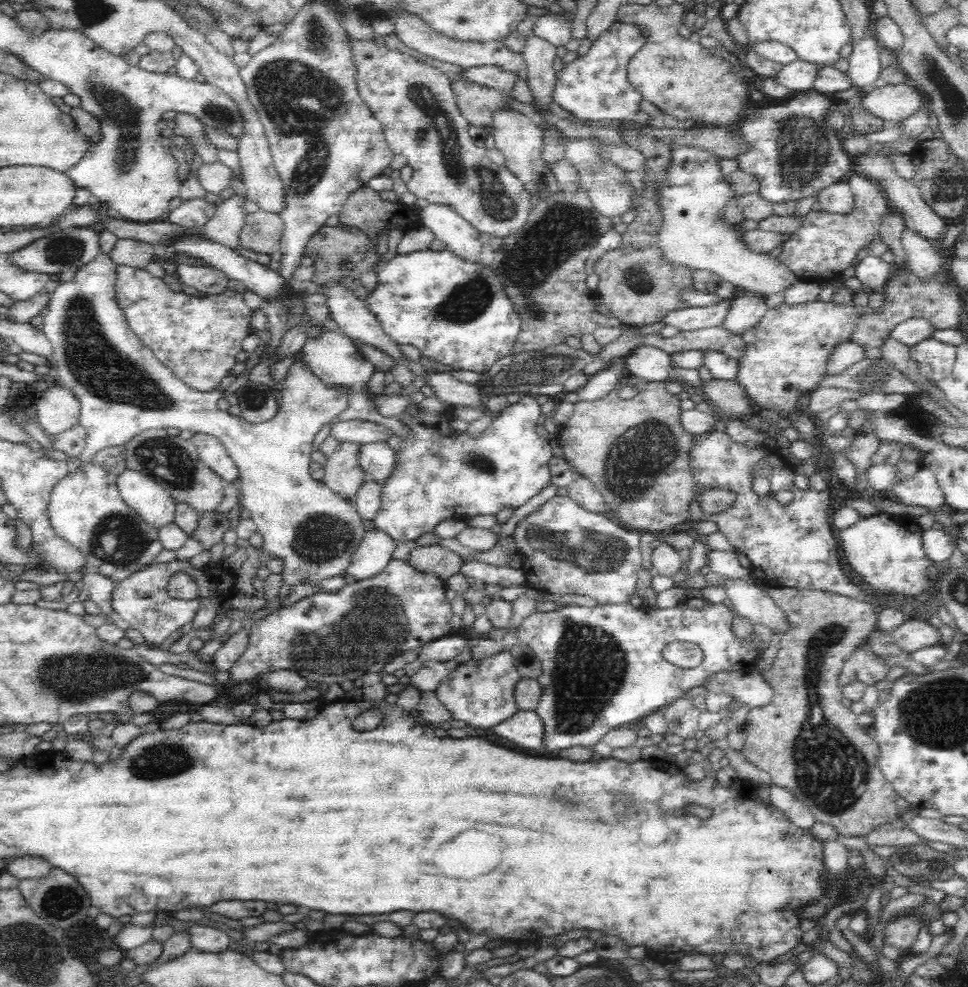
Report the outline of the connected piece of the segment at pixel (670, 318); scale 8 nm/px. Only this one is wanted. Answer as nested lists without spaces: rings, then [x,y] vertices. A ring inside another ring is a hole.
[[[723,299],[722,302],[712,306],[688,307],[670,312],[664,318],[662,325],[674,326],[681,331],[698,330],[706,327],[721,326],[728,312],[731,299]]]

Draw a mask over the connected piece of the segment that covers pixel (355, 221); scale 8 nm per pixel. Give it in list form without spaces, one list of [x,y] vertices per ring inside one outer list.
[[[368,186],[348,195],[340,211],[339,222],[359,228],[375,245],[383,232],[389,236],[391,229],[399,228],[405,235],[421,226],[420,215],[408,205],[400,201],[392,203],[383,200],[378,192]]]

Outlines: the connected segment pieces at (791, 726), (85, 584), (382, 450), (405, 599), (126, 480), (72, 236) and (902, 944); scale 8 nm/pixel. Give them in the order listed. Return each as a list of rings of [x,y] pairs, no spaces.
[[[770,587],[767,590],[767,594],[772,598],[772,601],[778,606],[789,619],[790,631],[786,635],[780,637],[781,644],[780,650],[772,666],[769,670],[766,670],[763,674],[757,674],[754,672],[751,676],[758,679],[768,681],[772,689],[774,689],[774,696],[768,704],[764,706],[758,706],[758,708],[752,708],[749,711],[747,722],[744,724],[745,729],[745,743],[742,746],[741,752],[745,758],[754,764],[756,768],[769,774],[772,779],[772,784],[787,788],[792,795],[796,796],[798,800],[802,801],[812,814],[815,816],[816,822],[822,822],[824,824],[832,824],[840,835],[844,836],[866,836],[870,834],[875,828],[878,828],[882,823],[892,822],[899,818],[899,810],[896,805],[897,794],[892,788],[892,785],[886,781],[882,769],[878,766],[878,758],[880,756],[880,747],[874,738],[870,738],[867,734],[866,728],[858,725],[857,716],[853,714],[850,707],[842,705],[841,700],[843,694],[842,688],[839,687],[838,677],[844,667],[844,664],[853,656],[853,653],[868,639],[868,636],[877,630],[877,614],[878,609],[874,607],[872,602],[861,602],[846,596],[834,595],[832,593],[822,593],[818,590],[797,590],[789,587]]]
[[[88,567],[78,571],[75,578],[79,582],[79,586],[89,593],[89,600],[95,602],[104,614],[110,617],[111,621],[118,622],[111,602],[115,583],[110,578],[102,576]]]
[[[385,442],[358,444],[360,466],[364,471],[364,480],[384,484],[396,470],[396,451]]]
[[[392,559],[383,568],[383,571],[374,577],[356,581],[354,584],[347,584],[341,590],[338,590],[338,592],[334,592],[334,594],[324,593],[323,591],[318,592],[318,594],[304,598],[288,608],[280,608],[274,613],[269,613],[261,622],[252,624],[249,630],[249,644],[242,656],[240,656],[232,668],[228,670],[230,676],[229,680],[232,683],[246,683],[246,681],[250,682],[253,678],[256,678],[256,676],[260,676],[260,674],[268,674],[276,672],[276,670],[294,670],[304,676],[307,681],[317,680],[320,684],[324,683],[330,685],[333,682],[340,684],[340,682],[344,680],[362,680],[362,676],[366,673],[380,674],[383,667],[391,658],[402,655],[406,650],[420,650],[422,646],[430,642],[451,635],[450,618],[452,618],[453,612],[451,604],[446,598],[447,589],[446,582],[442,582],[436,575],[416,570],[416,568],[408,563],[408,560]]]
[[[126,469],[117,476],[117,485],[126,504],[148,525],[159,529],[174,520],[176,499],[153,478]]]
[[[89,227],[72,228],[54,232],[51,236],[40,238],[25,248],[10,255],[10,261],[20,270],[41,272],[42,274],[60,274],[64,268],[80,268],[93,262],[100,253],[100,233]]]
[[[917,914],[890,920],[885,926],[883,942],[904,952],[916,942],[922,926]]]

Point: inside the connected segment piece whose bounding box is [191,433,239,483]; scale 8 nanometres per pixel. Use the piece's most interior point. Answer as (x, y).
(210, 450)

